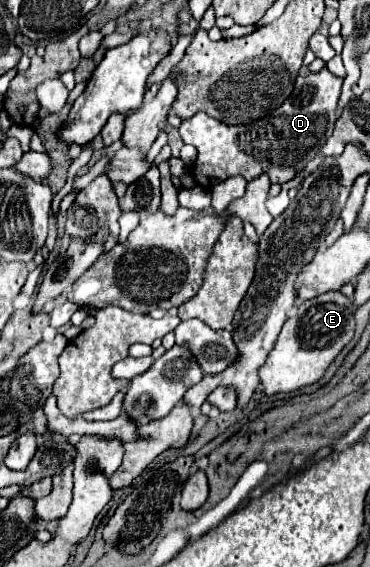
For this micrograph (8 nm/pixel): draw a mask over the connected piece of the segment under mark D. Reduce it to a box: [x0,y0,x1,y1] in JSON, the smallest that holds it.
[179,66,343,190]

